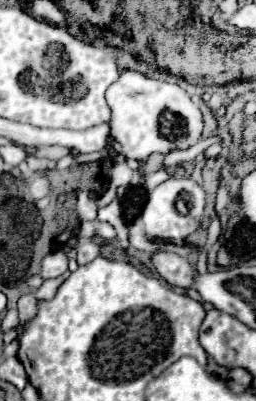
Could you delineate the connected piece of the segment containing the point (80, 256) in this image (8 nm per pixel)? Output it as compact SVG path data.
M81 240L81 248L77 250L77 262L87 264L97 256L99 256L99 244L89 242L89 240Z

